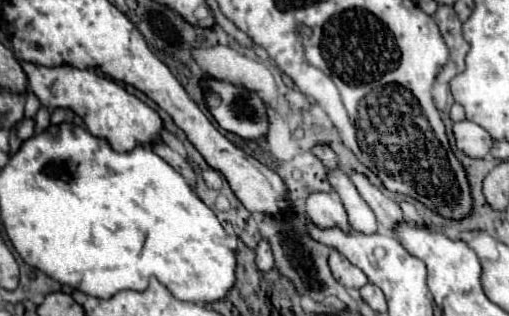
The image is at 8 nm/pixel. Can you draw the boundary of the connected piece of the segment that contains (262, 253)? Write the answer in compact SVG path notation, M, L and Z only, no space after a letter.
M261 240L261 242L257 244L257 250L255 250L255 252L257 252L257 258L255 258L257 268L263 270L263 272L271 270L271 268L273 268L273 250L271 250L269 242L267 242L267 240Z

